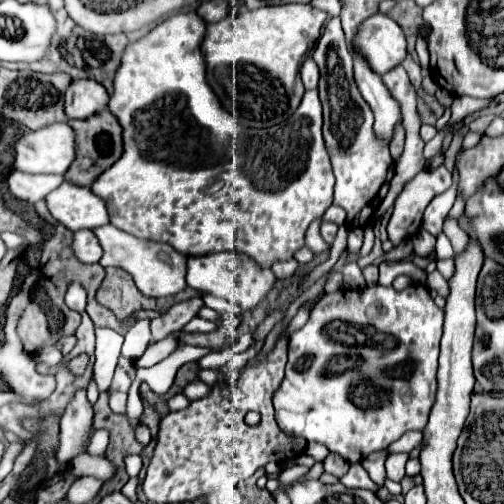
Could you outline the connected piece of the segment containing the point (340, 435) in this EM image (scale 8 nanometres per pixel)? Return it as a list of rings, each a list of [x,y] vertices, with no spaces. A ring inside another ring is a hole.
[[[379,284],[363,288],[363,290],[347,290],[341,288],[335,294],[325,294],[319,304],[313,308],[311,316],[309,316],[309,324],[305,324],[289,342],[289,364],[285,370],[285,378],[281,382],[281,388],[275,392],[273,398],[273,406],[275,406],[275,420],[277,424],[283,428],[283,432],[293,434],[293,436],[301,436],[309,442],[319,442],[325,444],[331,452],[343,456],[347,462],[355,464],[355,462],[363,462],[365,456],[369,456],[371,452],[377,450],[385,450],[389,448],[389,444],[393,444],[395,440],[399,440],[405,432],[409,430],[423,430],[427,424],[427,416],[429,416],[429,408],[433,406],[435,400],[435,390],[437,390],[437,382],[435,382],[435,372],[437,372],[437,356],[439,356],[439,340],[441,340],[441,324],[443,324],[443,310],[435,306],[427,286],[423,284],[409,284],[405,290],[395,290],[393,286],[383,288]],[[333,362],[339,362],[341,368],[333,368]]]

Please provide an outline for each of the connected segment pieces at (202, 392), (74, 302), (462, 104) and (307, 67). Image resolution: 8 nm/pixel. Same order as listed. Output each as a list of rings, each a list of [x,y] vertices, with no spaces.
[[[191,382],[185,390],[183,390],[183,394],[189,398],[189,400],[201,400],[201,398],[205,398],[205,396],[209,396],[209,386],[205,384],[205,382]]]
[[[69,284],[67,294],[65,294],[65,304],[67,304],[71,310],[83,312],[83,310],[85,310],[85,298],[87,298],[87,294],[85,294],[83,286],[79,286],[79,284]]]
[[[457,96],[451,104],[451,122],[461,120],[481,108],[485,108],[489,104],[489,100],[479,100],[479,98],[471,98],[471,96]]]
[[[311,56],[301,66],[301,78],[303,78],[305,88],[317,88],[319,84],[319,68]]]

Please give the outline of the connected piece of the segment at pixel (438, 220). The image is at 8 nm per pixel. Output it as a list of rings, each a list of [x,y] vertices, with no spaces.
[[[454,168],[452,174],[453,184],[451,188],[449,188],[449,192],[443,192],[441,196],[437,196],[437,198],[427,206],[427,210],[425,210],[423,228],[425,228],[429,234],[433,234],[433,236],[437,236],[437,234],[441,232],[443,220],[445,220],[445,216],[449,214],[449,210],[451,210],[451,206],[453,206],[453,202],[456,200],[457,183],[459,179],[459,173],[456,168]]]

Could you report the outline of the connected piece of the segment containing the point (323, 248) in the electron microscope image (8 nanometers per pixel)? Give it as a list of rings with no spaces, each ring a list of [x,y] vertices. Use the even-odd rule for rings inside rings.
[[[313,220],[307,234],[305,234],[305,246],[313,252],[313,254],[321,254],[321,252],[329,252],[329,244],[325,240],[321,240],[319,236],[319,228],[321,228],[321,220]]]

